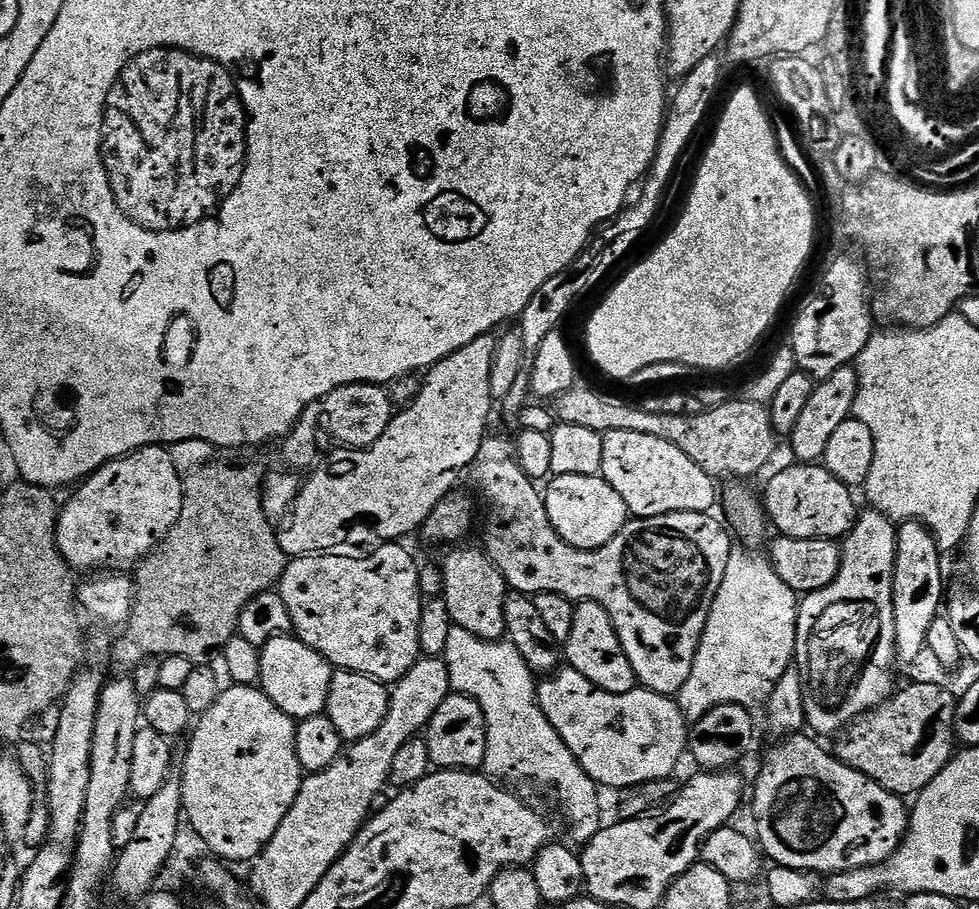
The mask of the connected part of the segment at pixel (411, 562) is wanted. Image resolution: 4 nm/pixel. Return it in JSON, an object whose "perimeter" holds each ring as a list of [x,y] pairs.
{"perimeter":[[[384,542],[379,545],[377,552],[372,552],[369,556],[340,556],[344,554],[313,554],[310,556],[297,556],[289,559],[286,570],[282,574],[278,591],[282,602],[286,602],[286,610],[290,610],[292,619],[292,632],[306,646],[318,650],[332,664],[333,669],[343,670],[346,672],[357,672],[366,674],[375,680],[385,682],[395,682],[401,680],[408,673],[410,666],[414,666],[417,660],[421,659],[420,639],[418,638],[418,622],[420,621],[420,610],[422,607],[422,593],[420,590],[420,573],[421,569],[416,568],[416,560],[410,553],[404,549],[405,545],[400,542]]]}

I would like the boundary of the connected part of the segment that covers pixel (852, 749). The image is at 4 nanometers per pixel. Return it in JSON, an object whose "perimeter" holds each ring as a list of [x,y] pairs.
{"perimeter":[[[918,682],[906,687],[904,690],[900,689],[888,700],[884,702],[879,708],[873,709],[871,712],[864,713],[860,716],[856,716],[855,719],[847,725],[846,728],[841,729],[839,734],[835,737],[835,744],[832,745],[833,755],[837,759],[843,761],[844,764],[850,765],[854,769],[858,769],[860,772],[866,774],[871,780],[878,782],[888,792],[892,792],[901,798],[908,798],[908,795],[916,796],[921,792],[933,779],[937,776],[940,768],[949,763],[956,752],[956,739],[955,739],[955,722],[956,722],[956,706],[958,700],[957,697],[940,684],[934,682]]]}

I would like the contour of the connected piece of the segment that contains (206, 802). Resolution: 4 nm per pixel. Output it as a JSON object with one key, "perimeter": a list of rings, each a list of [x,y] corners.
{"perimeter":[[[246,684],[225,687],[214,706],[195,721],[190,732],[192,741],[184,756],[184,772],[179,773],[180,799],[187,823],[188,820],[192,823],[213,857],[224,862],[255,861],[270,838],[274,838],[278,826],[282,826],[282,818],[294,806],[294,798],[298,798],[302,779],[296,753],[296,726],[297,721],[282,714],[263,690]]]}

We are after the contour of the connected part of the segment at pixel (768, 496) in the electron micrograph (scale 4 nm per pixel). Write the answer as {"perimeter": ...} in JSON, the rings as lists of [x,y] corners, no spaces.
{"perimeter":[[[796,462],[793,468],[784,468],[768,484],[762,495],[762,503],[771,527],[781,536],[790,538],[822,538],[823,540],[839,541],[848,535],[858,519],[858,507],[852,497],[853,489],[842,483],[828,469],[816,462]]]}

